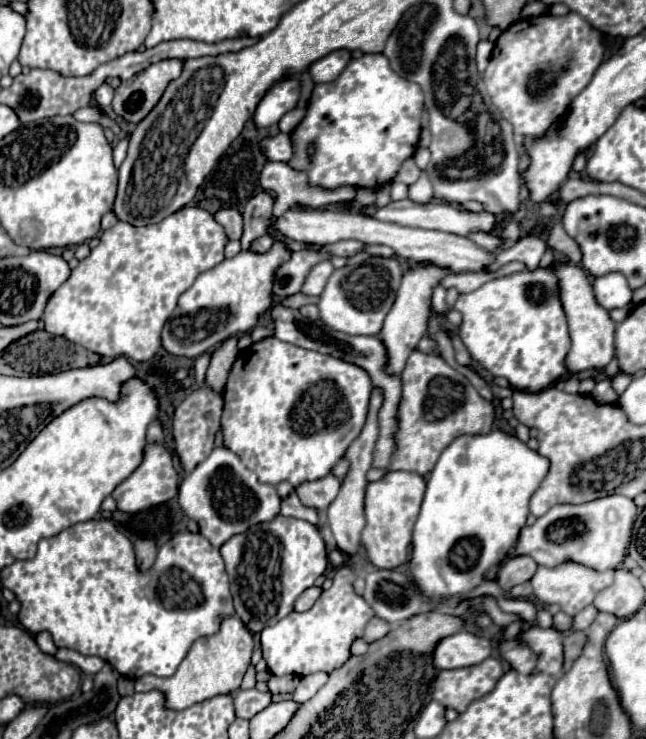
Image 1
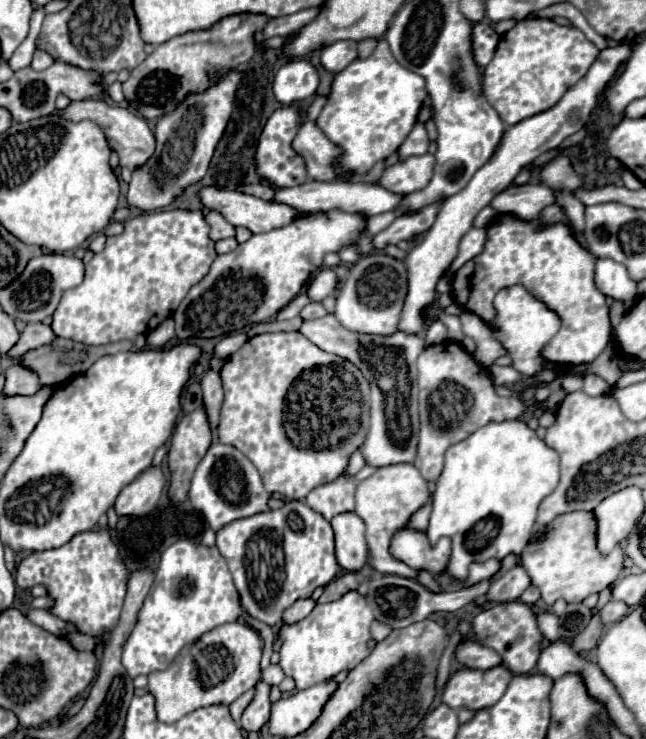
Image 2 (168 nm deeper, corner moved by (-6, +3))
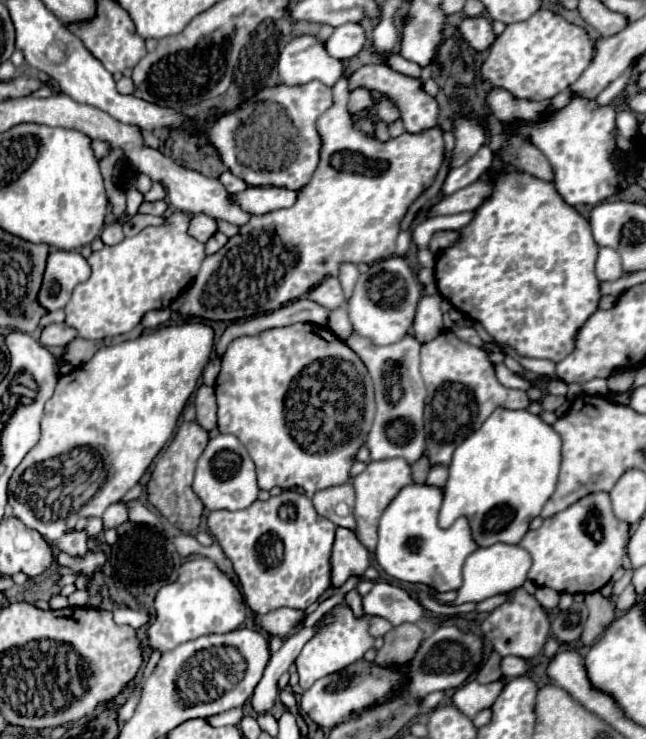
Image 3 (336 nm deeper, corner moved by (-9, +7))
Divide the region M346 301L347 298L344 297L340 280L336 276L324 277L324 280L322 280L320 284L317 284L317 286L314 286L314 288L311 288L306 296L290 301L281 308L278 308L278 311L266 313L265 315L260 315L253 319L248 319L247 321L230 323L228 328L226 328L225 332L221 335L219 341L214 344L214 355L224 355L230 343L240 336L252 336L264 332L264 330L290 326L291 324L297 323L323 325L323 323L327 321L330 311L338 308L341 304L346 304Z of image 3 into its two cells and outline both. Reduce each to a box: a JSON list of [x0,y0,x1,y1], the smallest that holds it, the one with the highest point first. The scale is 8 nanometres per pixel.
[[306,276,347,310],[214,296,330,355]]

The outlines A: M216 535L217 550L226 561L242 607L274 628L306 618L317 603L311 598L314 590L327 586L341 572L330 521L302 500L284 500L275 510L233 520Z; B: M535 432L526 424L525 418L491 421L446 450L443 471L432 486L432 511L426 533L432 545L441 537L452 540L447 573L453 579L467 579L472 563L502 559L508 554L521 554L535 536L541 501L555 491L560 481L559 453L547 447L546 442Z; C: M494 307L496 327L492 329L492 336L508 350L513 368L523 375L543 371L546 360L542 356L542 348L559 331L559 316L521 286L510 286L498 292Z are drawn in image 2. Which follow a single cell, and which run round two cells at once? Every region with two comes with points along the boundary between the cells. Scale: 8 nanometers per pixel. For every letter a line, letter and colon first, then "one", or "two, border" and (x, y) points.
A: two, border (310, 598), (297, 599), (281, 615), (281, 623)
B: one
C: one

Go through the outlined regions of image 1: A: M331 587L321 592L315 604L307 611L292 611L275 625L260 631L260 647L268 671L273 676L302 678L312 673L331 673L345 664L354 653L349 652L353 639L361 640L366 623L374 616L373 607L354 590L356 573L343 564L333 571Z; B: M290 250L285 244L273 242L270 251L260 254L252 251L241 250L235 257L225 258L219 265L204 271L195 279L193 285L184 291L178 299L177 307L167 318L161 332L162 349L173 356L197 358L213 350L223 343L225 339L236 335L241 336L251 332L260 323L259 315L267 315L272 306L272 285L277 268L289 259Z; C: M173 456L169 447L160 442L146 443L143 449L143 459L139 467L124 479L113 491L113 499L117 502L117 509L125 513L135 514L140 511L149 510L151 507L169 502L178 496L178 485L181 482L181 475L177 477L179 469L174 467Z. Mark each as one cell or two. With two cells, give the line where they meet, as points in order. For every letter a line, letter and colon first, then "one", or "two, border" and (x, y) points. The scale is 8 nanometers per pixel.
A: one
B: one
C: one

